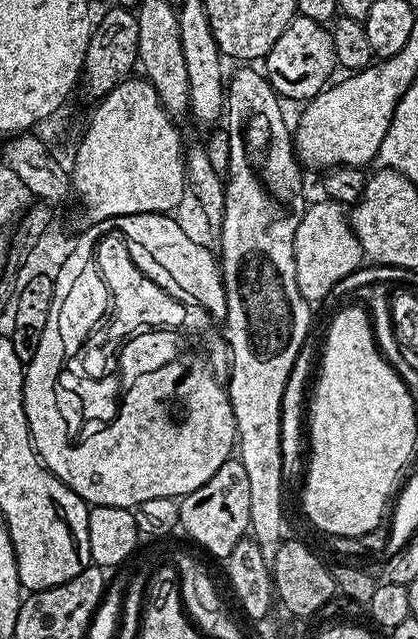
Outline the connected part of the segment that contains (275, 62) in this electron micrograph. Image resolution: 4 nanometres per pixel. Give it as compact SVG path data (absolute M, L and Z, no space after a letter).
M295 16L288 28L284 28L280 40L276 40L276 44L272 44L266 53L264 65L265 78L283 99L295 98L298 104L302 104L315 98L321 90L326 89L338 66L336 48L329 29L316 20Z

